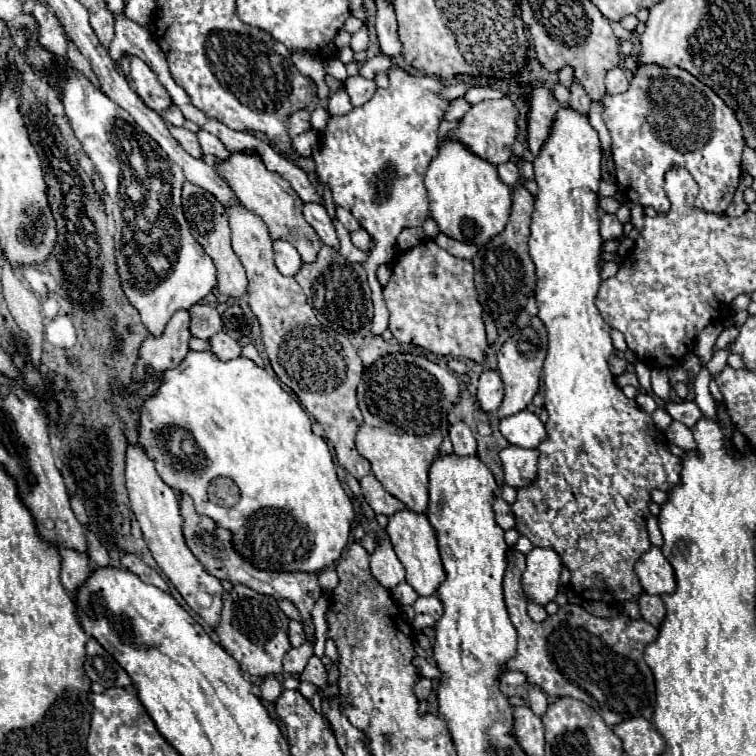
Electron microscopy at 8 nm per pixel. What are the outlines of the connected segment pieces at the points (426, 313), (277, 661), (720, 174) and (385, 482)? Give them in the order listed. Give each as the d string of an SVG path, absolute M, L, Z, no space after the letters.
M424 240L420 246L402 254L392 268L392 278L384 286L384 302L390 310L390 330L398 342L416 344L430 350L436 356L458 356L478 364L486 364L486 330L482 320L480 304L476 302L474 288L474 266L470 260L456 258L442 250L434 240Z
M242 584L226 592L222 620L214 628L214 632L220 638L220 644L240 664L240 670L260 678L282 672L282 658L292 648L286 630L288 616L278 608L278 602L272 596L254 592L252 588Z
M644 64L634 70L634 78L624 94L606 96L602 104L602 118L612 136L616 184L630 202L636 202L644 208L650 206L658 214L666 214L670 210L670 202L664 192L664 172L668 170L668 166L684 166L690 170L690 174L700 186L694 208L716 214L726 212L738 190L738 182L742 176L740 158L744 150L744 140L740 134L740 122L736 122L736 116L732 114L732 110L728 110L720 96L716 96L706 84L702 84L678 66L664 68L656 64Z
M388 354L374 362L362 374L358 384L358 402L364 422L356 434L358 452L368 458L372 472L388 494L406 504L408 510L424 514L428 508L428 468L438 456L438 448L448 434L448 410L458 400L458 378L438 364L416 354Z

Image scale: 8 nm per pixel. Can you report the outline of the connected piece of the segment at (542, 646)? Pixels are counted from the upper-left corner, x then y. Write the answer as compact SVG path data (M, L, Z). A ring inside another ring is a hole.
M510 548L506 560L508 560L508 568L504 574L504 602L506 602L510 620L518 630L518 652L512 660L504 664L504 670L524 672L528 684L540 686L548 696L556 696L556 698L570 696L570 698L586 702L604 718L608 726L616 726L634 716L644 716L650 720L654 712L654 702L656 702L654 676L652 676L652 670L646 666L642 654L644 654L644 648L656 640L658 628L650 626L642 618L632 620L626 614L618 614L614 618L596 618L576 604L560 606L558 612L548 616L544 622L534 622L526 612L526 596L520 584L524 566L526 566L526 556Z

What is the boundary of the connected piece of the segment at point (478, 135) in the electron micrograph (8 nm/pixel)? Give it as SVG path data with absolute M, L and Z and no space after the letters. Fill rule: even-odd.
M510 98L500 100L482 100L480 104L472 106L470 112L462 118L460 126L448 134L448 138L460 138L474 154L480 154L480 158L502 164L512 156L512 144L518 134L518 110Z

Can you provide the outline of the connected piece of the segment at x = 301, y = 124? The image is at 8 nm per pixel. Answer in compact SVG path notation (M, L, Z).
M298 110L296 114L292 114L292 118L290 118L288 124L290 124L292 138L296 138L298 134L308 132L312 128L312 124L310 124L310 112L308 110Z

